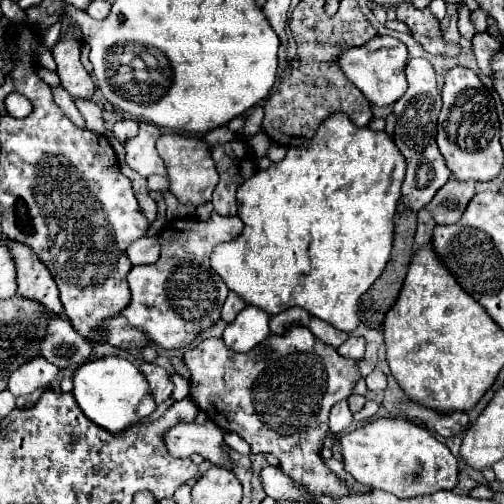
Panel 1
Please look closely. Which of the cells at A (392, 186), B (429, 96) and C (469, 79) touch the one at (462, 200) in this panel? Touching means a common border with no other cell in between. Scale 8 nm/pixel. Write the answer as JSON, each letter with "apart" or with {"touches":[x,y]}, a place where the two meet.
{"A":"apart","B":{"touches":[436,192]},"C":{"touches":[463,180]}}

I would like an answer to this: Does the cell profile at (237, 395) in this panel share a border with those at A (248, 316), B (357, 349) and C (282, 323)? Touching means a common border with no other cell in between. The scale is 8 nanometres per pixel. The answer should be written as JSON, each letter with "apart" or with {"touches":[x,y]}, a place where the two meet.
{"A":{"touches":[241,351]},"B":{"touches":[345,357]},"C":{"touches":[288,330]}}

